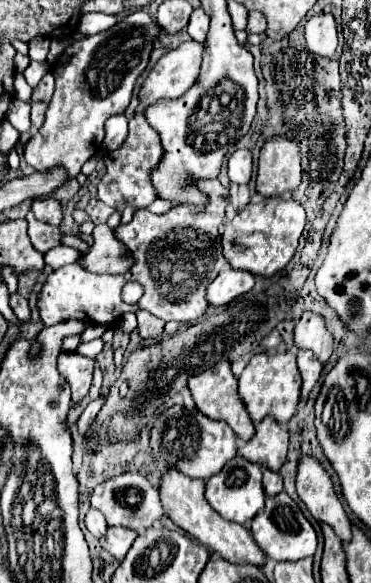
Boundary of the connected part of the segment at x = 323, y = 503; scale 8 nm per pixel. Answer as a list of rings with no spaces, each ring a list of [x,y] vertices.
[[[307,454],[299,458],[295,488],[313,518],[329,524],[343,542],[349,542],[351,522],[343,510],[341,500],[335,494],[331,476],[325,472],[317,458]]]

